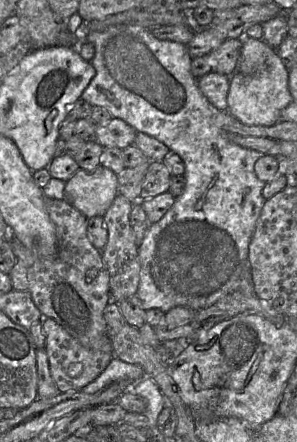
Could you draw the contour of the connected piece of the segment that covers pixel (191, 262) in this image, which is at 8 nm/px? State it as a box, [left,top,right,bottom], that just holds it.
[81,24,265,313]

